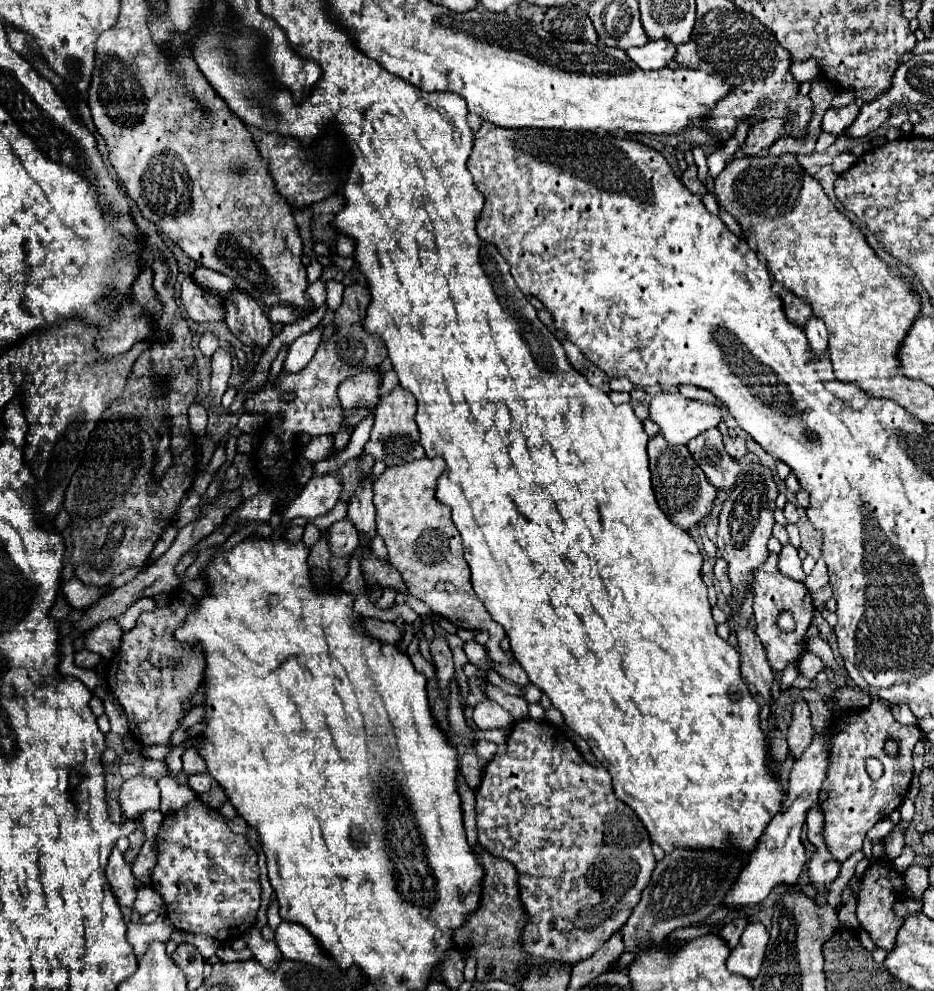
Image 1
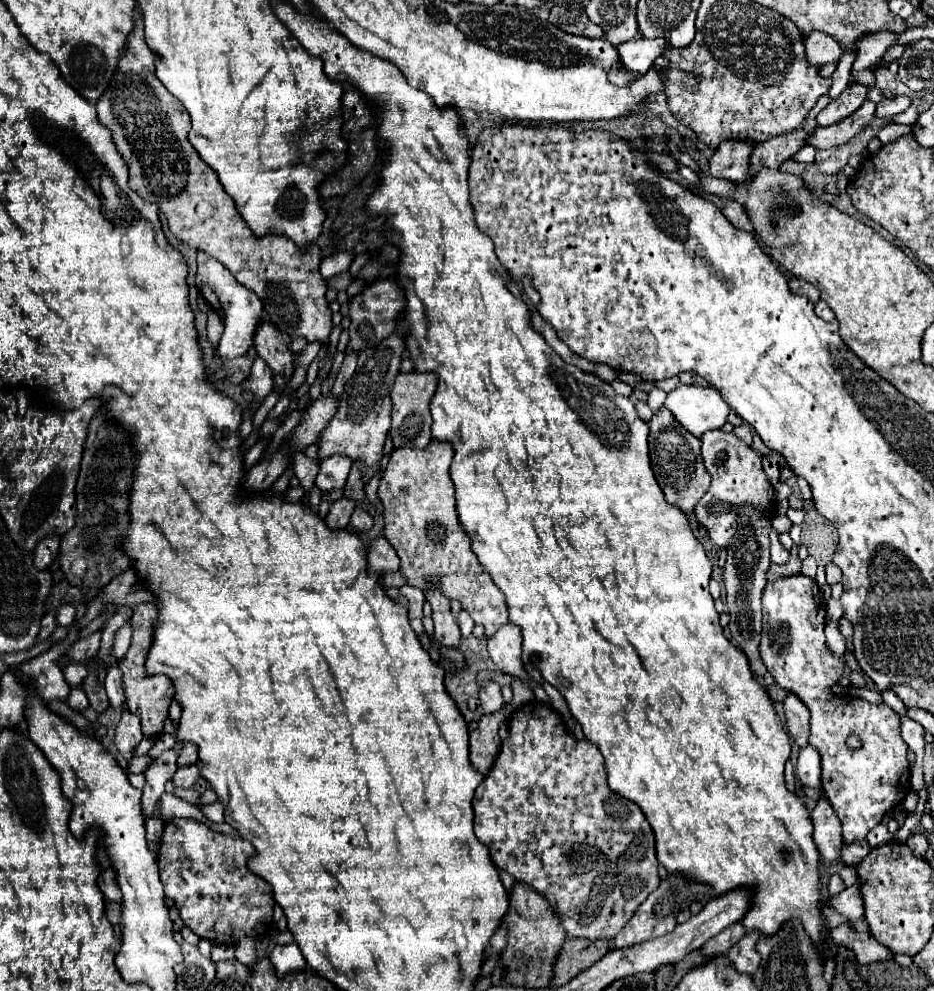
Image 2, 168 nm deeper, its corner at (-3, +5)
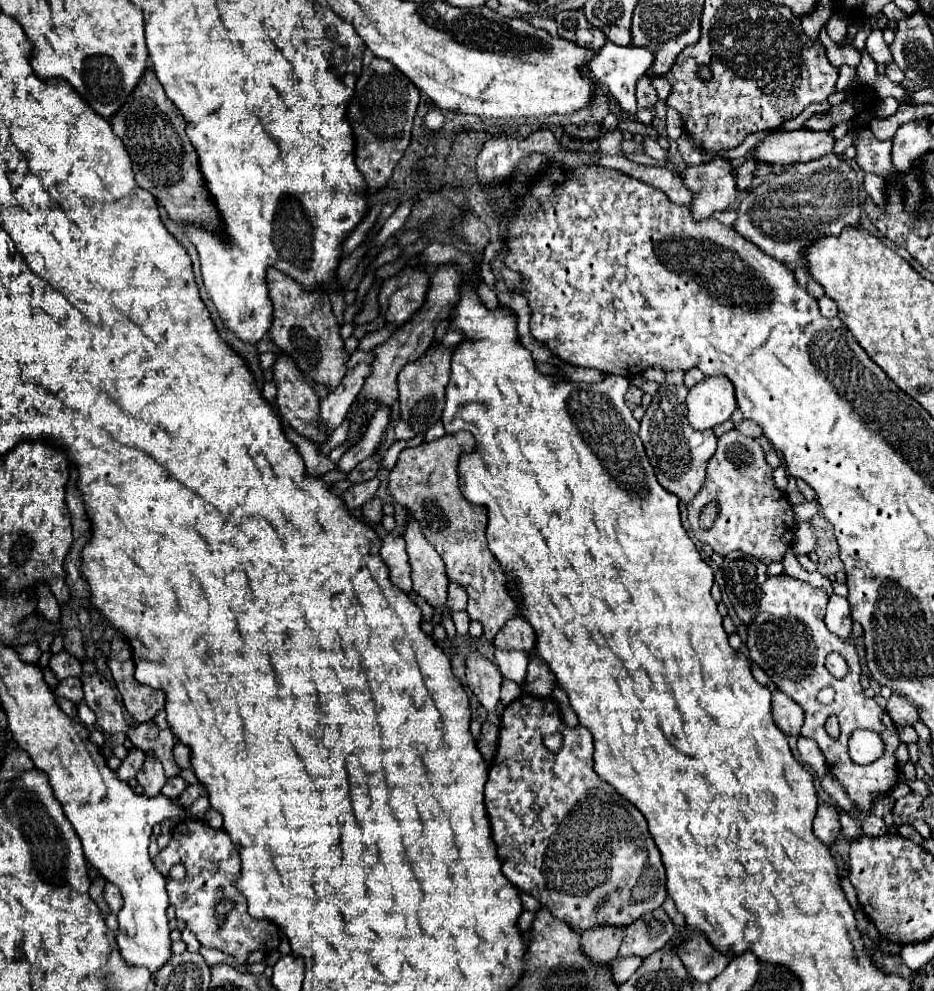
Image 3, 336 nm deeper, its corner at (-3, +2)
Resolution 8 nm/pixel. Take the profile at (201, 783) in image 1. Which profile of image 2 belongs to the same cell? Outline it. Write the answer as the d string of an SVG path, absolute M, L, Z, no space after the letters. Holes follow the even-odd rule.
M187 765L187 767L179 767L175 771L173 781L175 781L175 787L193 787L199 777L201 777L199 767L197 765Z

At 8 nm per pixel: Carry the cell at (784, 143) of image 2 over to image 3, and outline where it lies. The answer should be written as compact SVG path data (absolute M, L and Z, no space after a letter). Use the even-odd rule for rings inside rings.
M747 160L747 162L743 162L741 166L735 168L735 178L737 178L737 188L739 188L739 190L745 190L745 188L751 184L755 166L757 166L755 160Z

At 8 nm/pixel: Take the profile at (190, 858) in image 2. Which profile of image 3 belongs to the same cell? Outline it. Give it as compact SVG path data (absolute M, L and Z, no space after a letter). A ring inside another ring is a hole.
M187 818L179 822L173 828L173 838L167 848L159 850L159 854L153 858L155 868L165 876L167 880L167 892L169 892L169 904L175 908L175 914L179 920L187 924L187 928L195 934L195 938L205 948L221 950L235 958L237 964L243 964L247 956L255 950L269 954L277 950L281 938L277 928L271 922L263 922L257 918L251 918L247 912L247 902L243 894L233 886L233 882L239 878L239 854L229 840L229 836L223 830L215 830L203 820ZM175 864L185 866L185 880L175 882L169 878L169 870ZM223 898L229 898L235 902L235 908L225 918L223 926L217 926L215 918L215 904Z

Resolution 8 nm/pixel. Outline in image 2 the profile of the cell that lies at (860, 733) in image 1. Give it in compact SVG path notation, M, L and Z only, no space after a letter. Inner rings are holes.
M791 575L785 579L777 579L773 585L767 585L767 597L763 597L763 631L759 653L767 671L775 677L775 681L795 693L811 711L811 735L809 745L813 745L821 753L823 765L823 793L833 805L835 815L843 825L843 841L855 843L865 839L865 835L881 823L887 811L899 805L911 791L911 769L907 761L907 743L901 737L901 721L899 715L885 703L873 705L869 701L852 697L848 694L835 695L831 687L837 683L843 671L843 657L835 657L829 653L825 645L825 601L817 583L805 575ZM857 735L861 741L859 749L851 749L847 739Z

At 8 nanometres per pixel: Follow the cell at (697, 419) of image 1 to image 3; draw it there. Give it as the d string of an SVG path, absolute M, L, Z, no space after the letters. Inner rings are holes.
M723 376L703 378L689 390L687 408L689 424L695 430L715 428L717 424L729 420L737 408L735 386Z

